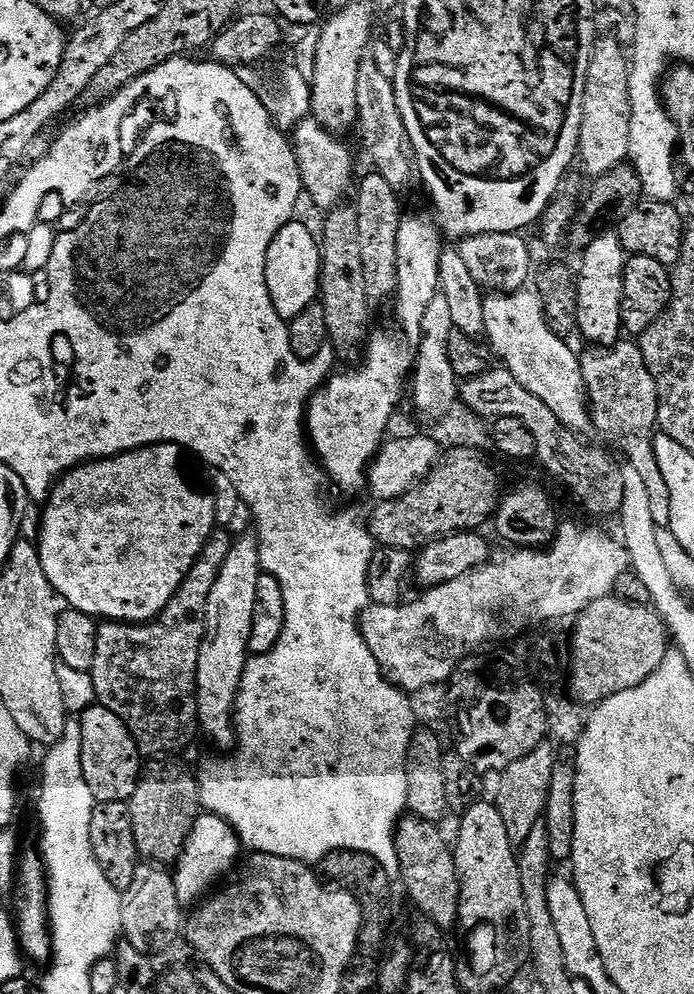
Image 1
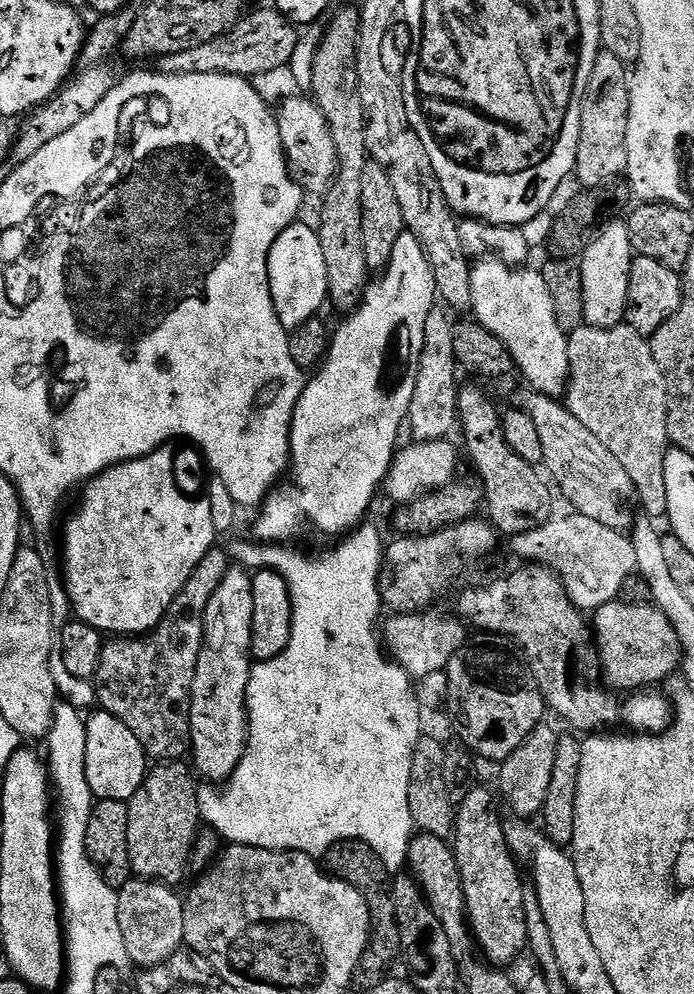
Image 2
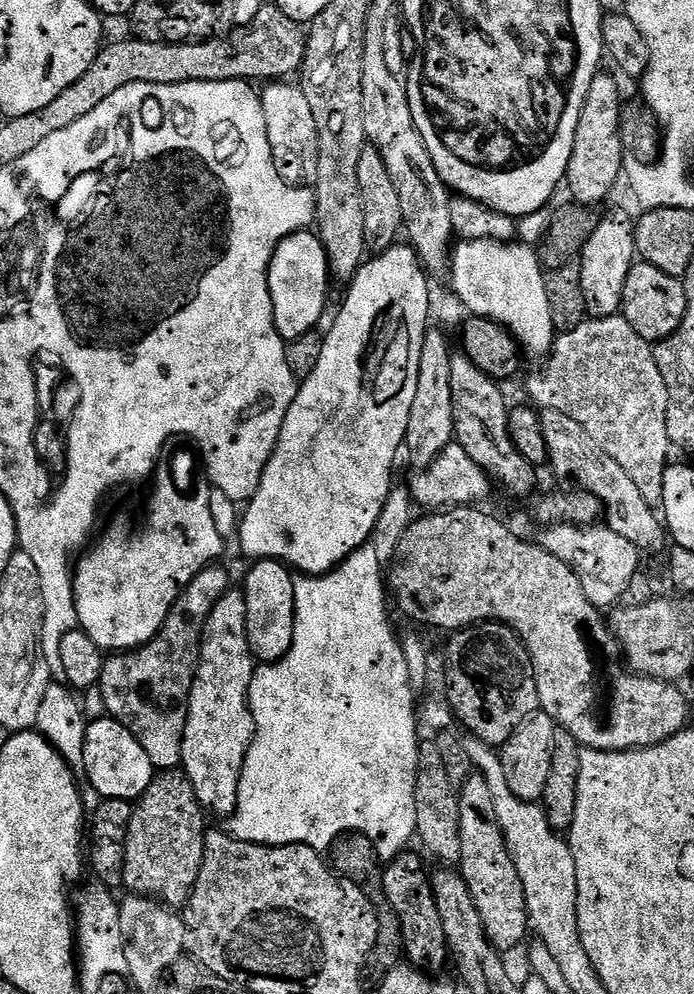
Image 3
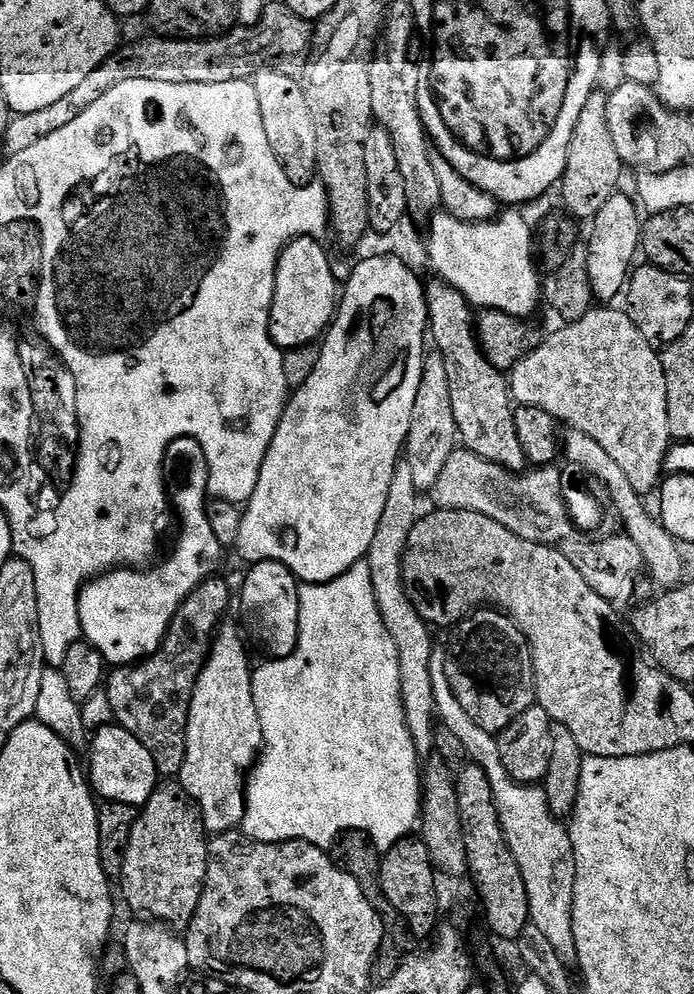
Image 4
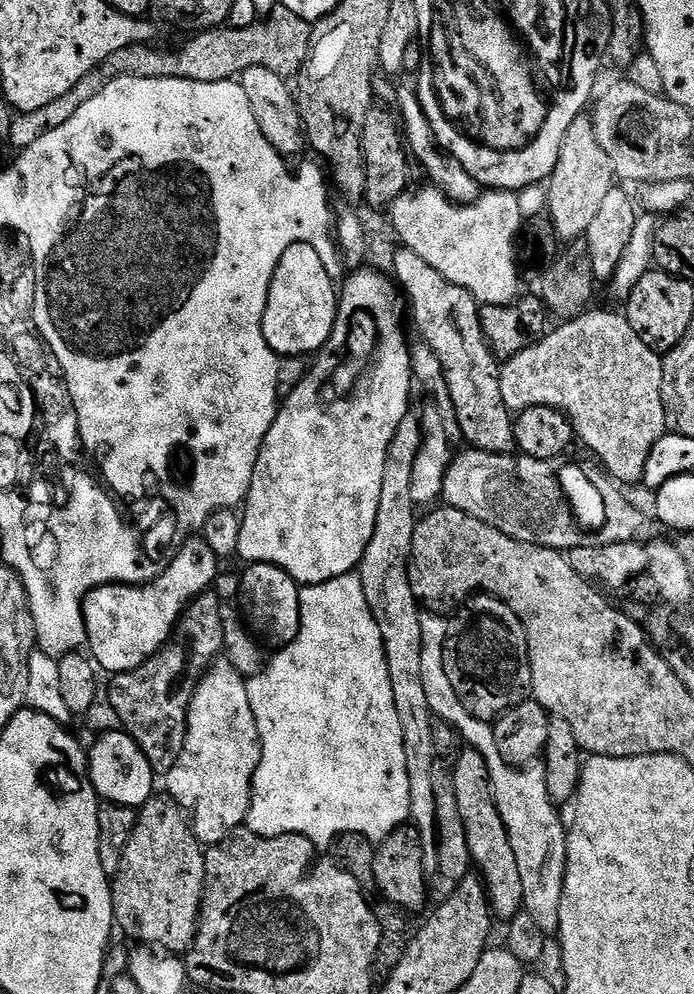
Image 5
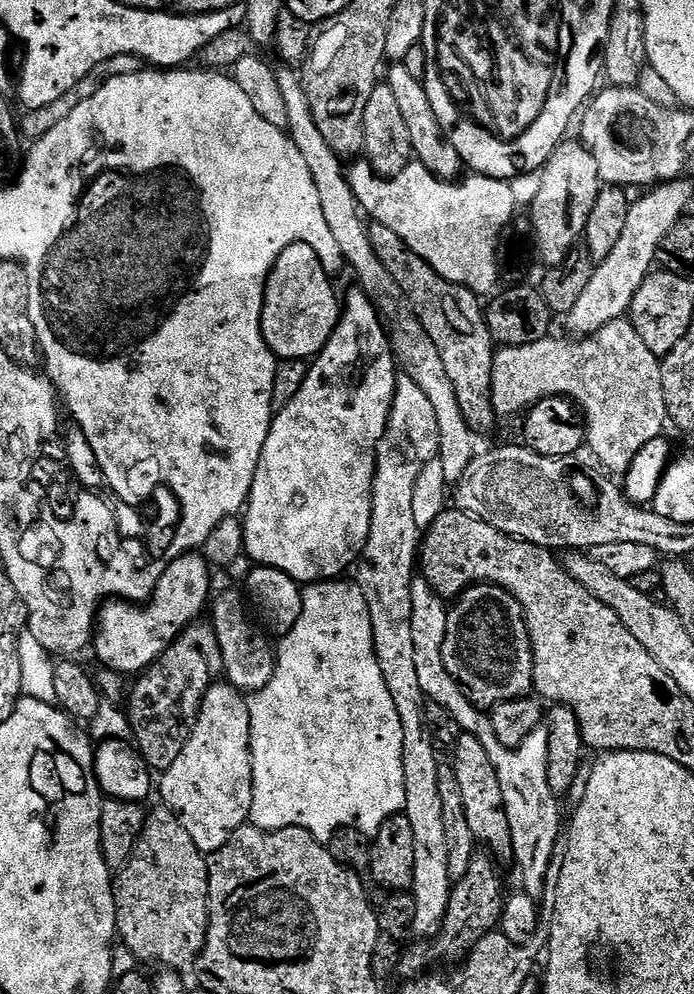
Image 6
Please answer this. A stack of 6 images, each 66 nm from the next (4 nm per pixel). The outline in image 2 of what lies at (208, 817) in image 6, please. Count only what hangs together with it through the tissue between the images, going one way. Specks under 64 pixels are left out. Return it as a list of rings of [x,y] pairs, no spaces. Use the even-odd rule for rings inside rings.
[[[229,567],[210,598],[204,615],[204,641],[192,683],[190,757],[195,771],[208,782],[226,782],[248,744],[248,683],[252,677],[254,586],[244,568]]]

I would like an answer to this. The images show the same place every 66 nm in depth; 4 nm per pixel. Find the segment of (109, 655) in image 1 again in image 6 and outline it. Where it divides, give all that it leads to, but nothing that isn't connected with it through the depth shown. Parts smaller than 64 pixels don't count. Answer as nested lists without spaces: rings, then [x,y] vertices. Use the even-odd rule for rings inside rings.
[[[200,623],[187,624],[176,635],[176,641],[150,667],[135,677],[136,685],[133,688],[131,685],[126,696],[126,713],[135,747],[149,769],[160,774],[174,766],[174,758],[182,754],[184,743],[192,733],[200,702],[214,682],[215,676],[212,675],[224,666],[216,631],[211,623]]]

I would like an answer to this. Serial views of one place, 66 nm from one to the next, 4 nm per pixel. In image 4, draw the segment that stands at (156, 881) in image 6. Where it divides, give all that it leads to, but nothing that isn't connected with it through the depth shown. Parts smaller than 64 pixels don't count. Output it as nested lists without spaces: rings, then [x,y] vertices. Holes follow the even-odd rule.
[[[164,782],[153,790],[150,798],[137,811],[132,821],[132,829],[127,844],[122,848],[122,859],[118,865],[120,872],[120,892],[124,900],[136,912],[145,912],[145,917],[165,925],[173,926],[181,920],[187,922],[198,906],[200,889],[204,886],[204,874],[208,861],[206,833],[199,815],[187,796],[175,783]]]

